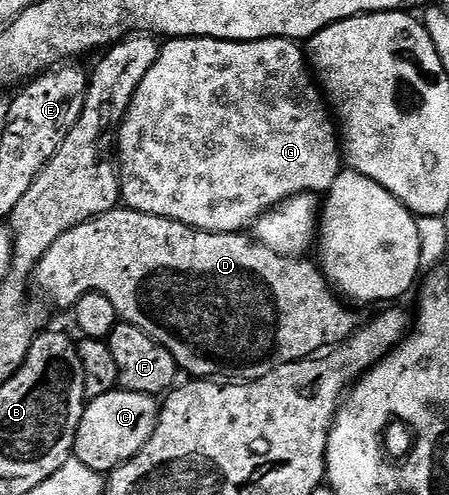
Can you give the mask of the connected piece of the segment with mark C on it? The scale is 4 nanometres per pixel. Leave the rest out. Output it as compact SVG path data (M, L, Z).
M118 388L103 396L88 399L83 412L83 420L79 420L79 432L75 436L73 445L73 457L87 464L87 468L99 471L102 476L108 475L116 466L122 466L124 462L136 456L143 448L143 444L151 440L160 415L161 402L152 394L140 394Z

